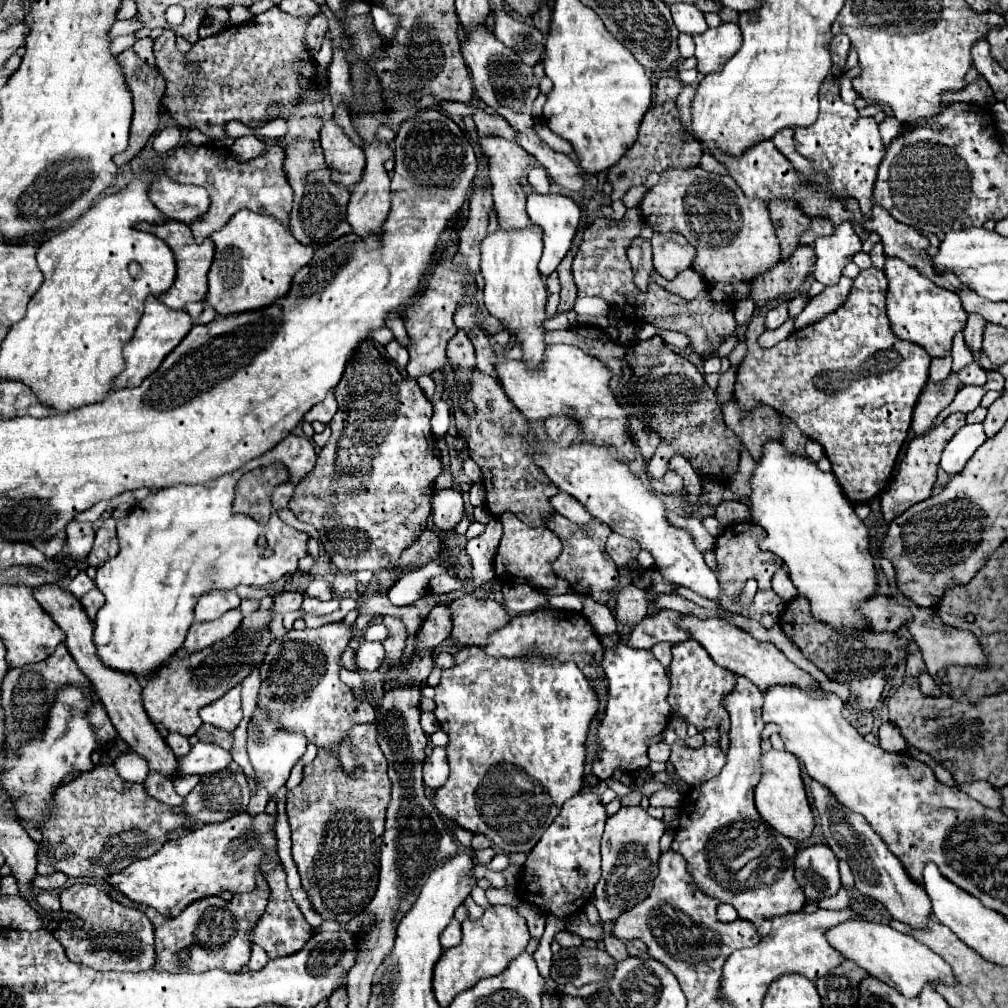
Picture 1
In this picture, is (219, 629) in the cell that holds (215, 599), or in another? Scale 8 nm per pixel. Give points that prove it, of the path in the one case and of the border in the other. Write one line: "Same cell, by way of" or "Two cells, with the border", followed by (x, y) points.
Two cells, with the border (195, 621), (213, 622), (214, 620), (220, 618), (220, 616), (226, 614), (226, 612), (232, 611), (234, 608), (240, 607)

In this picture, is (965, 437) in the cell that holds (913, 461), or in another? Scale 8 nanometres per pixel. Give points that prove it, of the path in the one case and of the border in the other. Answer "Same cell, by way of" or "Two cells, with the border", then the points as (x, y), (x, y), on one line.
Two cells, with the border (939, 466), (945, 445), (948, 444), (962, 426), (967, 424)

